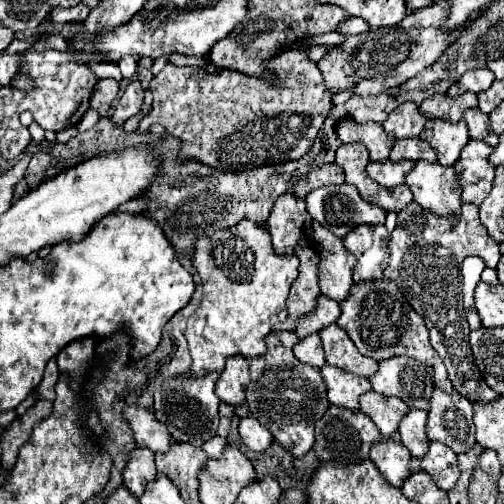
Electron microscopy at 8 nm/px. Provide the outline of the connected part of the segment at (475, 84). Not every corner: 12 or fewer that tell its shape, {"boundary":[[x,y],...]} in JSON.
{"boundary":[[491,70],[465,72],[457,82],[461,92],[479,94],[493,84]]}

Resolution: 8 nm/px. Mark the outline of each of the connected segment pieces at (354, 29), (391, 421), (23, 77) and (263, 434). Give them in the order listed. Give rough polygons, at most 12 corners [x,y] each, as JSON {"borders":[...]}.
{"borders":[[[353,16],[337,30],[343,34],[369,32],[367,20]],[[371,390],[361,410],[377,424],[383,438],[397,432],[409,406]],[[17,72],[11,78],[11,88],[29,92],[33,81],[29,74]],[[253,416],[241,418],[239,436],[253,452],[265,452],[273,436]]]}

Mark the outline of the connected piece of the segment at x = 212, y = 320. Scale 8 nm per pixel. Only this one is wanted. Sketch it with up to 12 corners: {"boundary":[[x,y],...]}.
{"boundary":[[241,220],[197,240],[191,374],[263,356],[297,256]]}

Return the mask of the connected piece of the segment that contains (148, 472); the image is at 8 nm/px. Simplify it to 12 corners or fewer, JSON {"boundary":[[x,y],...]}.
{"boundary":[[135,448],[123,472],[125,486],[143,496],[157,476],[149,448]]}

